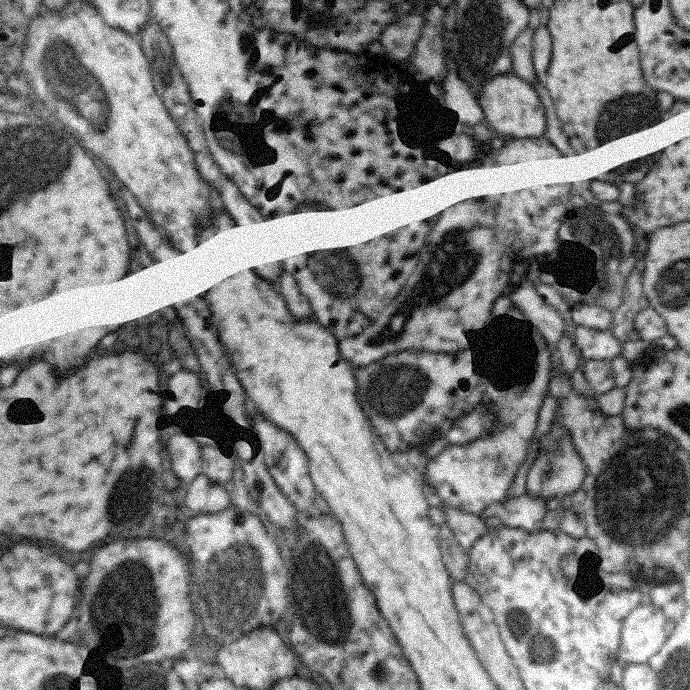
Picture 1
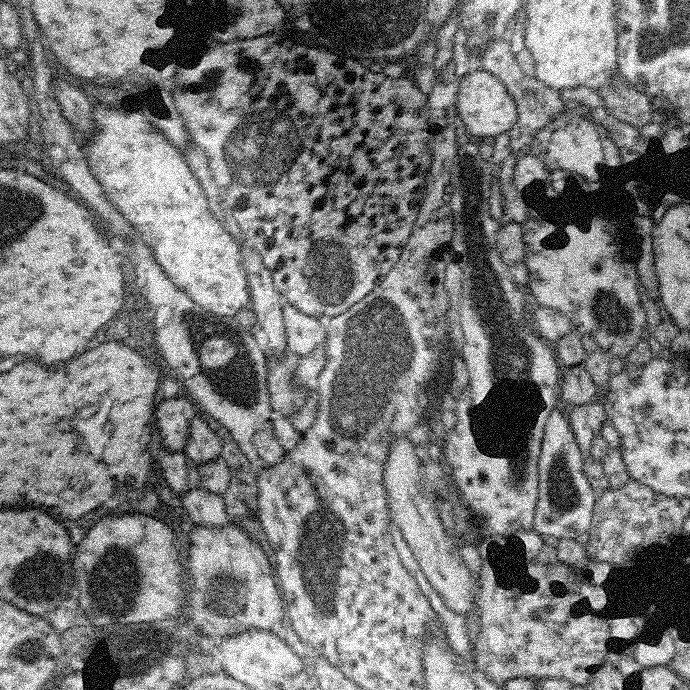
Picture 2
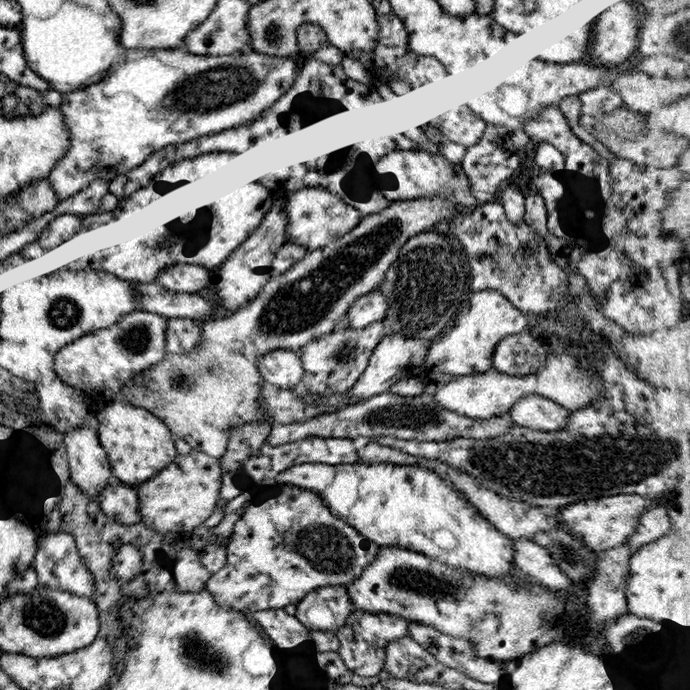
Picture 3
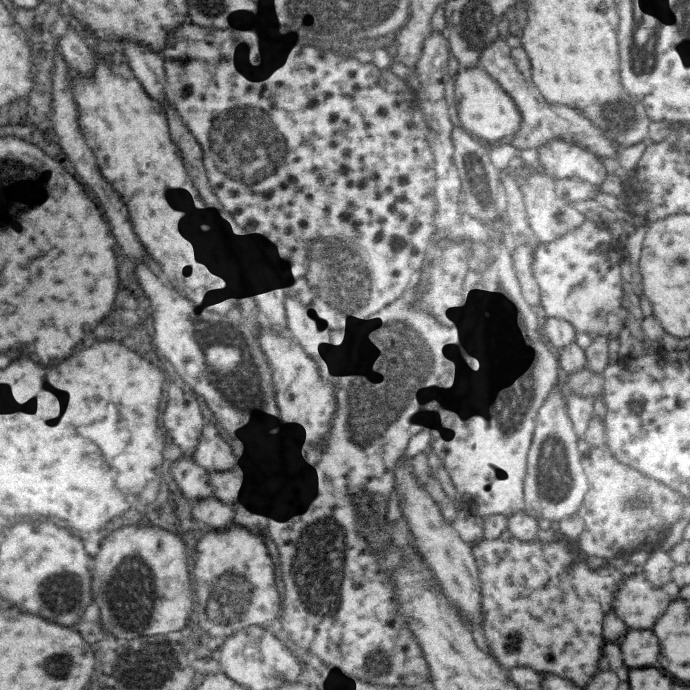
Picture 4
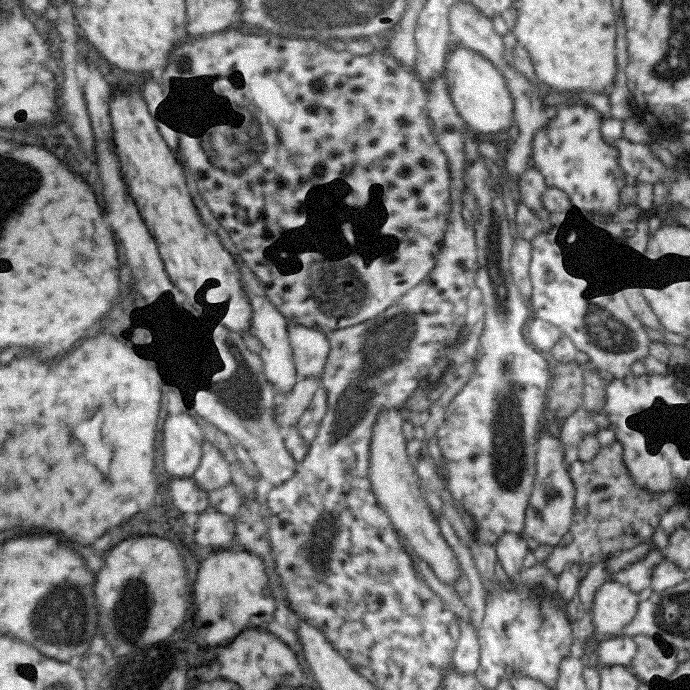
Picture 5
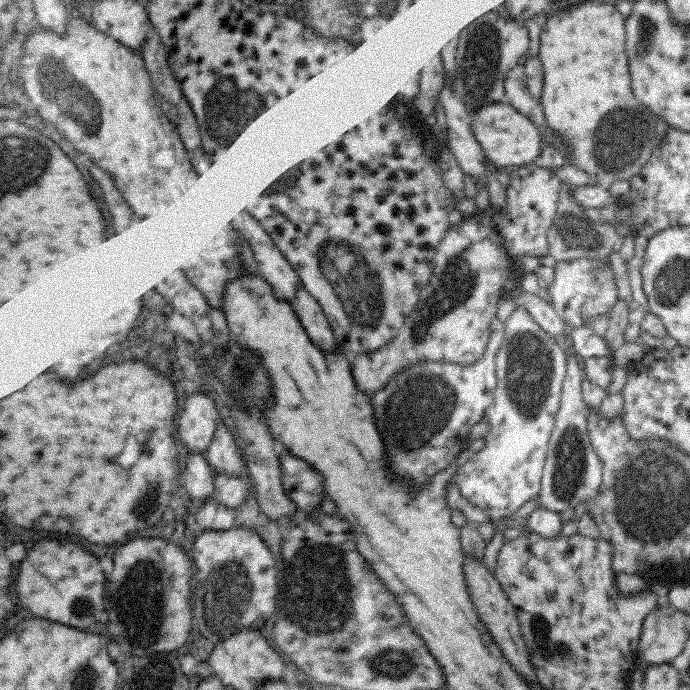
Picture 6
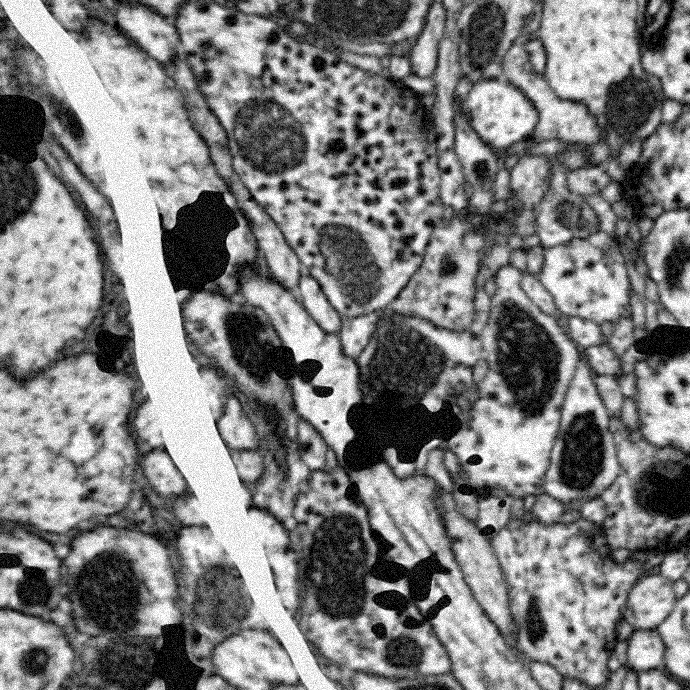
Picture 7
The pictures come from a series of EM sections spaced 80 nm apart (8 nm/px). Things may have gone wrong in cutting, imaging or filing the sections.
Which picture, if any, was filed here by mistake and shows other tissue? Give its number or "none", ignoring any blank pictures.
3

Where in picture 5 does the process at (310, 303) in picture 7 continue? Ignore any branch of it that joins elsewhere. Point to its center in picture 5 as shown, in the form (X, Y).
(311, 351)

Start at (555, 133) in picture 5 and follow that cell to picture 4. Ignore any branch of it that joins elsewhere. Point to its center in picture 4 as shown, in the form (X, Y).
(562, 161)

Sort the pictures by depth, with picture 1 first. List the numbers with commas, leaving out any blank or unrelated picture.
1, 6, 7, 4, 2, 5

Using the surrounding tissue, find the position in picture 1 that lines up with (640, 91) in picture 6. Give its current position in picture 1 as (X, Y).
(645, 76)

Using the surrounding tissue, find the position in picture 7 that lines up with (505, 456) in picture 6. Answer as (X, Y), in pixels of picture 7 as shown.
(503, 431)

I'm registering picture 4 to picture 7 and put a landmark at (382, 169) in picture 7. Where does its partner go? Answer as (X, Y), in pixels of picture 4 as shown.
(372, 166)

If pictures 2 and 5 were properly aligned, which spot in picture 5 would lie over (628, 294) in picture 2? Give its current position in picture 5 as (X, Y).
(618, 309)

